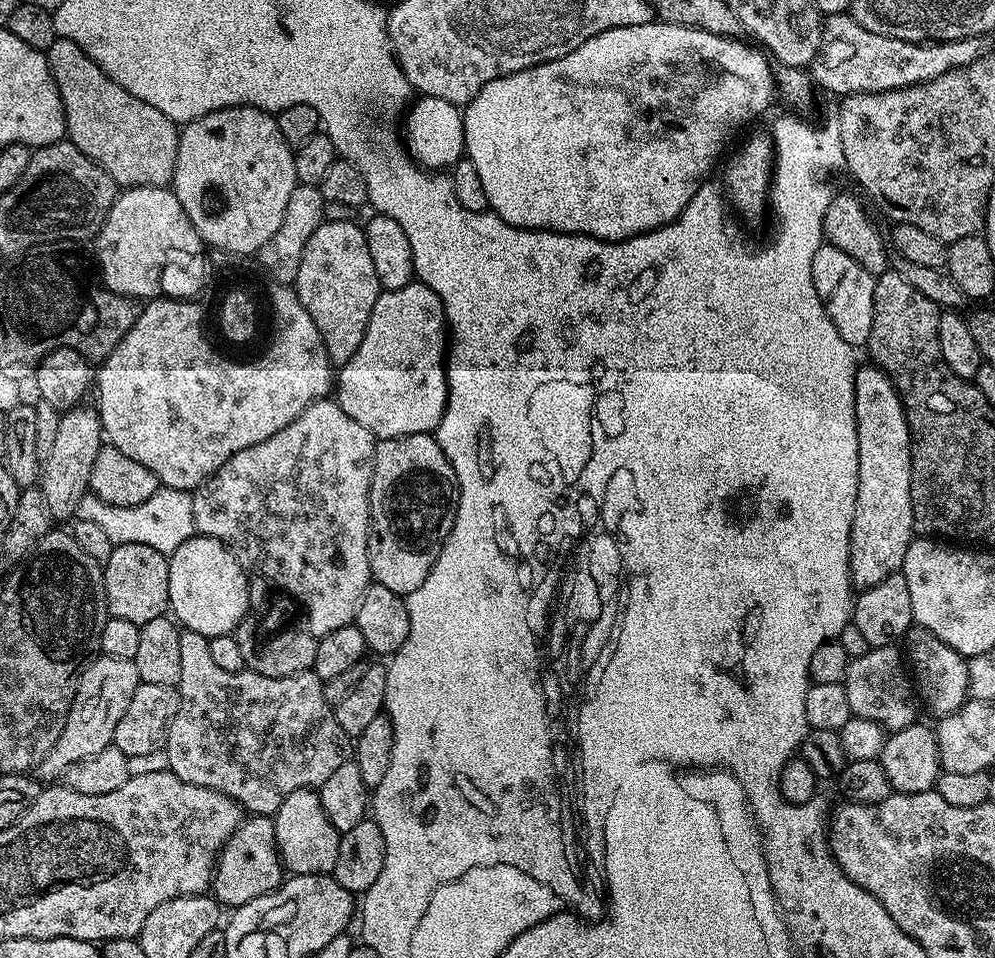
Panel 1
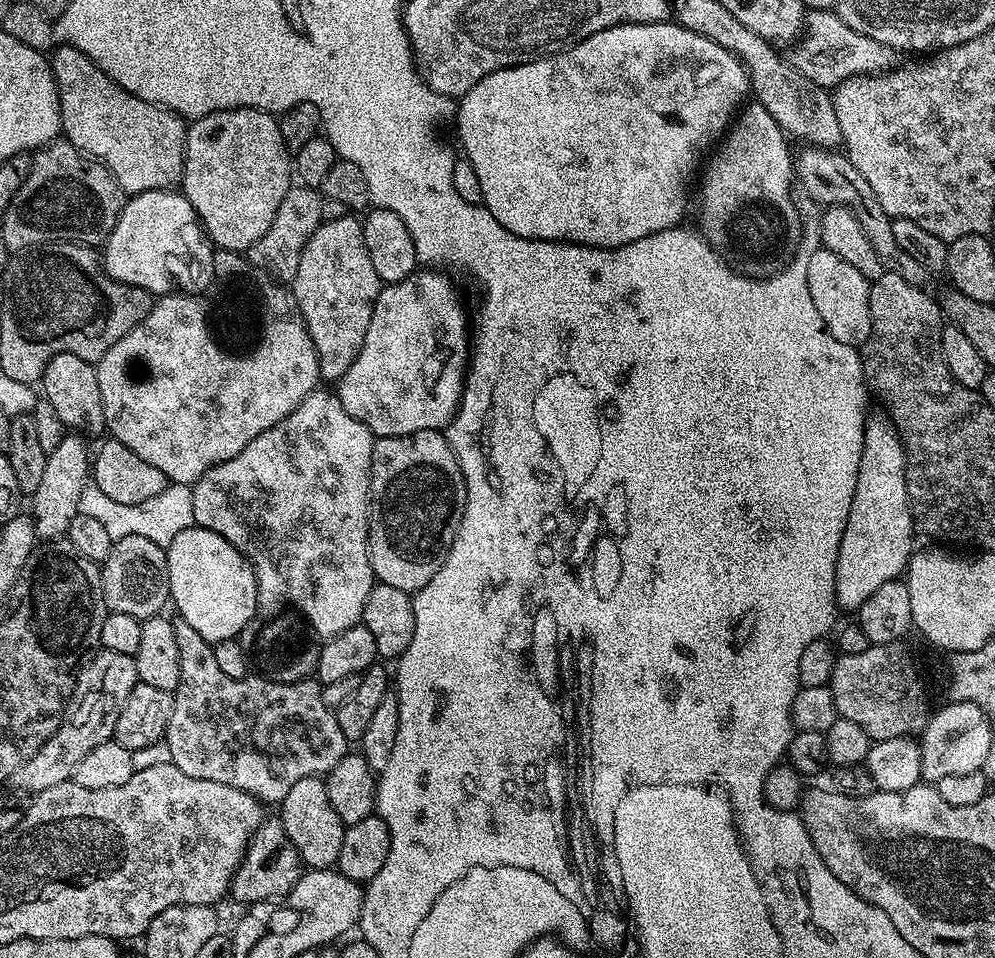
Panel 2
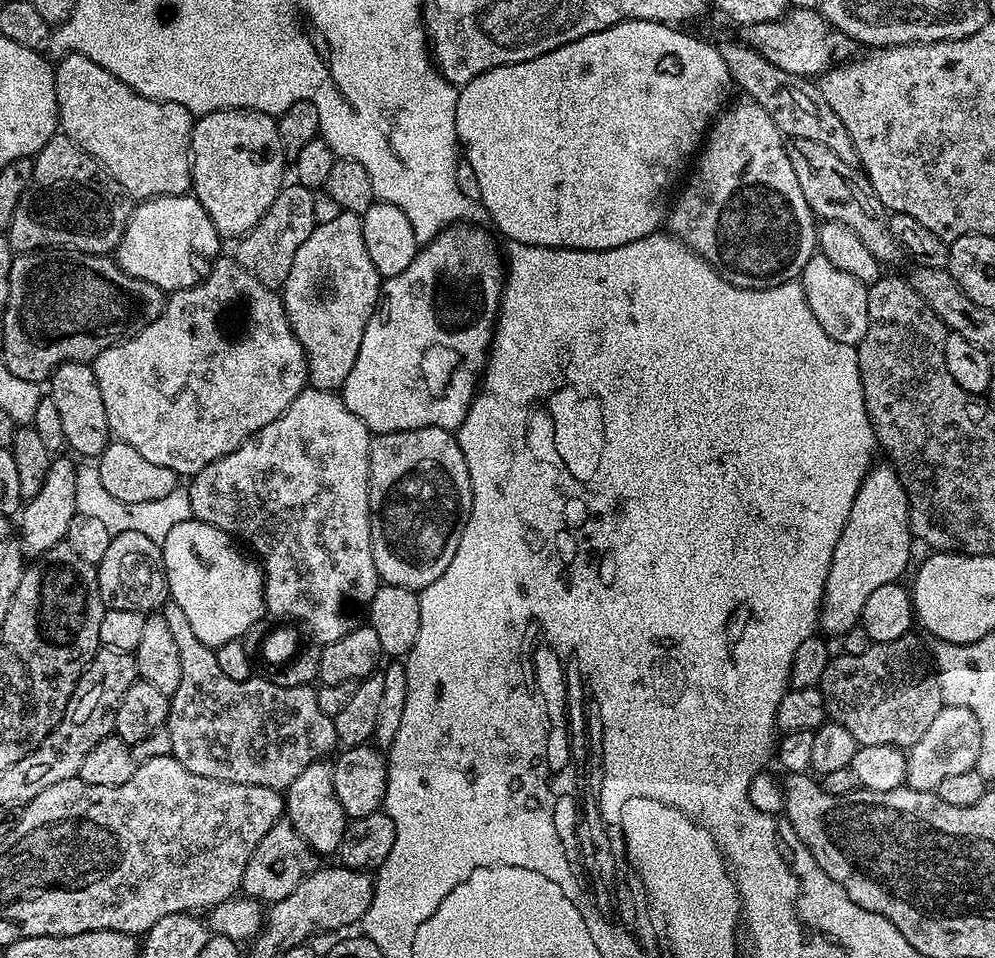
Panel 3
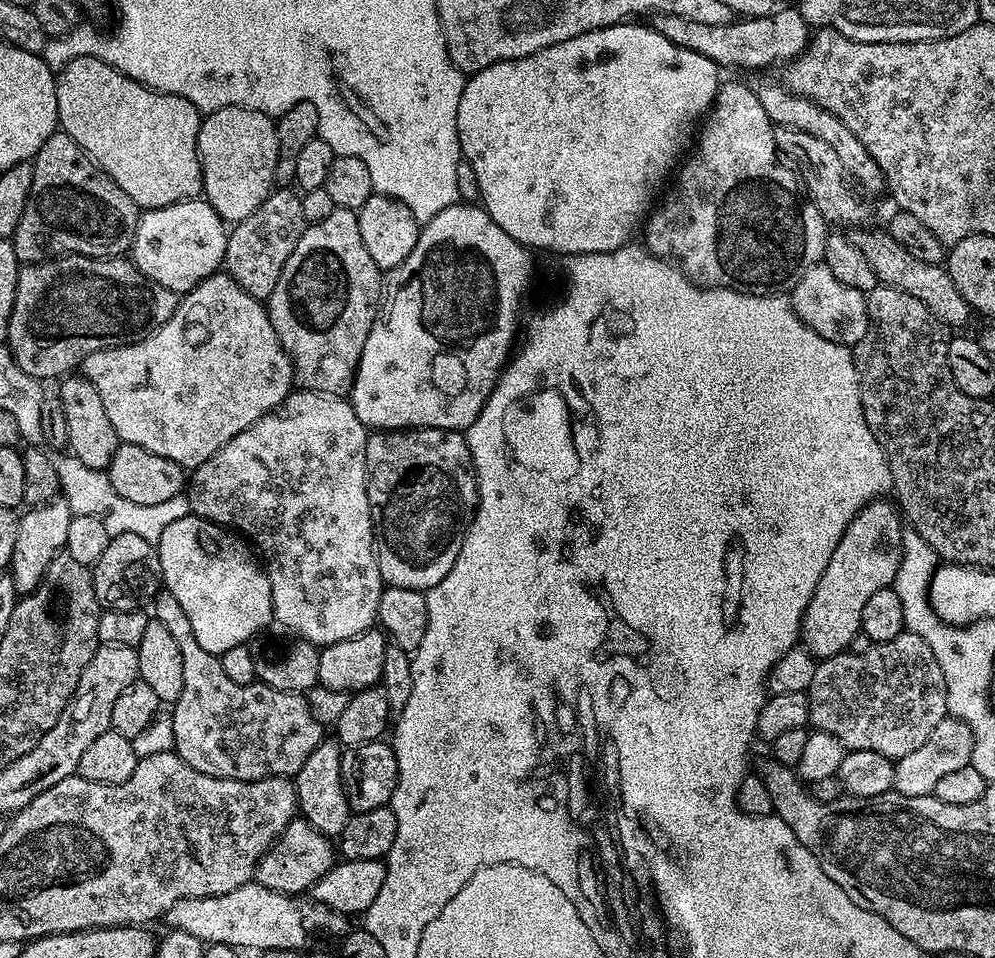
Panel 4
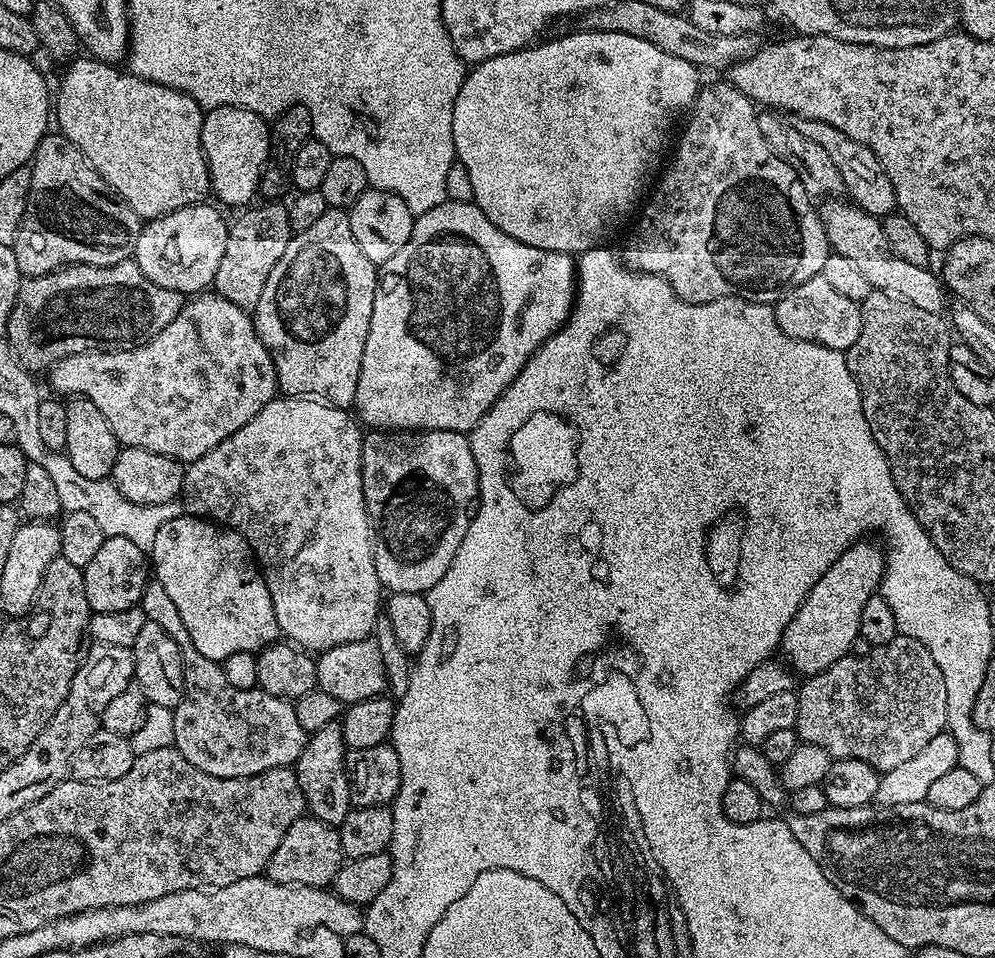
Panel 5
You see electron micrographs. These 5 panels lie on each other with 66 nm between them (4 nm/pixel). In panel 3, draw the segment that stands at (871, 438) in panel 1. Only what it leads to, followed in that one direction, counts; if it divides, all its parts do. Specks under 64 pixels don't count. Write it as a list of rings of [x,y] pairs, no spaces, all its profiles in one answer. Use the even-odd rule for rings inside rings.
[[[884,462],[879,464],[869,468],[864,475],[858,494],[854,494],[854,506],[850,506],[850,518],[846,518],[838,542],[832,546],[819,623],[832,638],[839,638],[857,627],[866,598],[870,598],[878,586],[897,583],[912,560],[914,537],[908,521],[906,490],[891,466]]]

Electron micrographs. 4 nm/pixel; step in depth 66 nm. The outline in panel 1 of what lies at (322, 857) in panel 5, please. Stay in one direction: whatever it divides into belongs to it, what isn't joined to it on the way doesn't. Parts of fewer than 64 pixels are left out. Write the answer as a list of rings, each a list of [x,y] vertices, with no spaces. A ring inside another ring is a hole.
[[[249,815],[224,844],[216,862],[216,870],[212,873],[210,892],[221,905],[228,907],[229,904],[229,909],[235,910],[254,898],[262,898],[262,894],[273,892],[280,887],[285,876],[280,847],[274,838],[273,817]]]

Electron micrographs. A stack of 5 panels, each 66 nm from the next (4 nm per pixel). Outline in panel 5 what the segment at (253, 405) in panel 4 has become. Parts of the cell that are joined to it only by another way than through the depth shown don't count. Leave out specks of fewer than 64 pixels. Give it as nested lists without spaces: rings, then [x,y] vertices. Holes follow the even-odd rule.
[[[212,290],[189,299],[185,303],[184,309],[178,314],[178,318],[174,318],[174,322],[170,322],[170,326],[166,326],[166,330],[162,330],[162,334],[155,336],[149,344],[123,350],[101,350],[74,354],[70,358],[55,361],[51,365],[51,372],[53,390],[65,392],[65,397],[68,398],[83,398],[94,402],[94,406],[98,406],[98,410],[102,410],[102,414],[106,414],[106,422],[110,422],[116,439],[120,441],[121,445],[142,450],[154,450],[158,454],[172,456],[181,462],[197,460],[210,450],[214,450],[214,446],[218,446],[218,442],[222,442],[226,438],[230,438],[230,434],[242,430],[242,426],[246,426],[246,422],[250,422],[250,418],[257,416],[278,395],[276,366],[271,354],[268,353],[268,347],[260,340],[260,335],[256,332],[253,317],[245,309],[239,308],[234,302],[230,302],[225,296]]]

